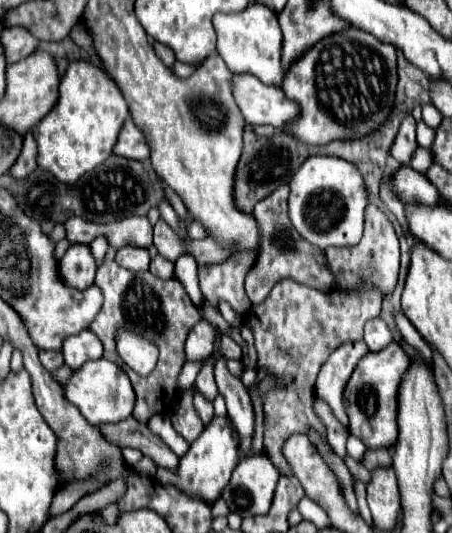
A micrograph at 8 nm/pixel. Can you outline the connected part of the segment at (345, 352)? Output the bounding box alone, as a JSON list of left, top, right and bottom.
[315,341,369,425]

